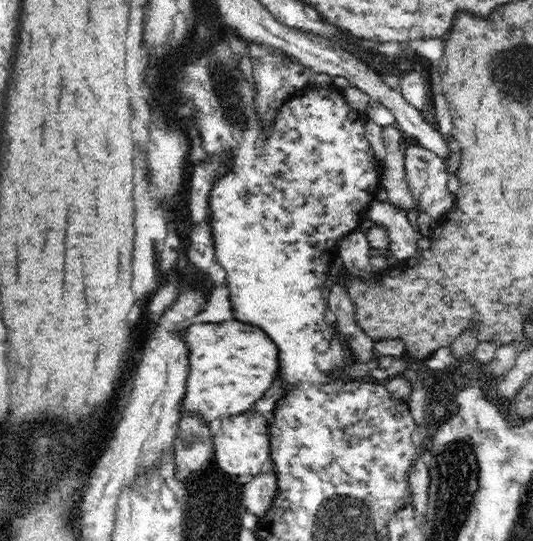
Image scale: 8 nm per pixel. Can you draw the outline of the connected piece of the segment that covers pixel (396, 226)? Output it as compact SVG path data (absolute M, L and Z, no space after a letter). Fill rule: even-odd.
M372 199L365 208L366 218L369 218L374 223L377 223L387 231L389 237L389 248L387 252L392 256L396 262L403 262L409 258L419 259L421 256L421 250L417 247L417 240L420 239L420 235L417 235L415 228L411 226L407 219L406 210L395 208L388 199Z

